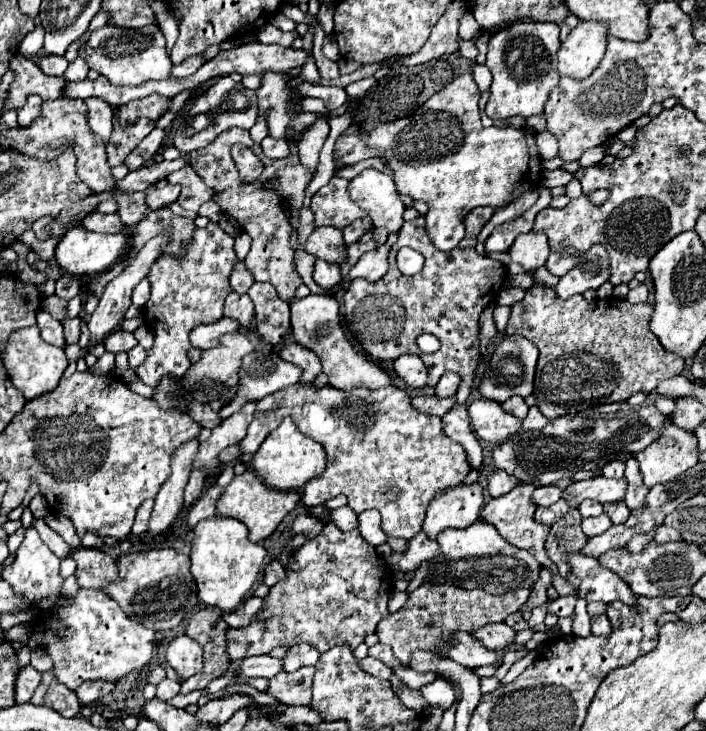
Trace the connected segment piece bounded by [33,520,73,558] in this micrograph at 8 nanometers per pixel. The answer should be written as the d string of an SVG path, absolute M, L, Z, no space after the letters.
M35 520L35 522L33 522L33 528L39 532L41 540L49 546L49 550L51 550L53 554L57 554L59 558L67 558L67 556L73 552L73 548L71 548L61 536L57 536L43 520Z

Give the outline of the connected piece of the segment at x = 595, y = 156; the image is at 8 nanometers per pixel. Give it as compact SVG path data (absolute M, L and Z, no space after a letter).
M603 146L601 148L593 148L589 152L583 152L579 164L581 166L595 166L595 164L599 164L605 158L605 154L607 154L607 148L603 148Z

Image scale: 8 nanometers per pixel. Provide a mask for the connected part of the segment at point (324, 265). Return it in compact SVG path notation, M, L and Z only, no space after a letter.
M317 258L317 260L315 260L315 268L313 268L313 280L315 280L321 288L325 288L325 290L333 288L335 284L341 282L339 266L337 266L337 264L329 264L327 260Z

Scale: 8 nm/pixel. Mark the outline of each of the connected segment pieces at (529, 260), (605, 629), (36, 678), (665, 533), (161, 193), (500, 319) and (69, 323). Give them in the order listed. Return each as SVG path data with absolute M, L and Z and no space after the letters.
M535 232L517 236L513 246L509 248L509 256L511 256L511 262L523 266L525 272L533 272L533 270L545 266L547 258L549 258L547 236L535 234Z
M605 614L597 615L591 618L591 632L595 636L608 637L611 632L611 624Z
M33 666L21 668L17 672L17 680L15 680L15 702L17 704L29 702L31 700L31 694L37 688L39 682L41 682L41 674Z
M665 524L655 532L655 542L677 542L677 540L681 540L681 532L677 532Z
M167 184L165 188L161 188L161 190L153 190L153 192L149 192L147 194L147 204L149 204L149 208L151 210L159 210L159 208L165 208L165 206L169 206L171 202L175 202L177 200L177 196L179 196L179 192L181 192L181 188L179 186L173 186L173 184Z
M497 304L497 306L495 306L495 312L493 312L493 316L495 316L497 330L499 330L499 332L505 332L507 320L509 320L509 316L511 316L511 308L509 308L509 306L501 306L501 304Z
M67 318L61 324L63 324L63 330L65 330L65 342L77 344L77 340L79 340L79 318Z

